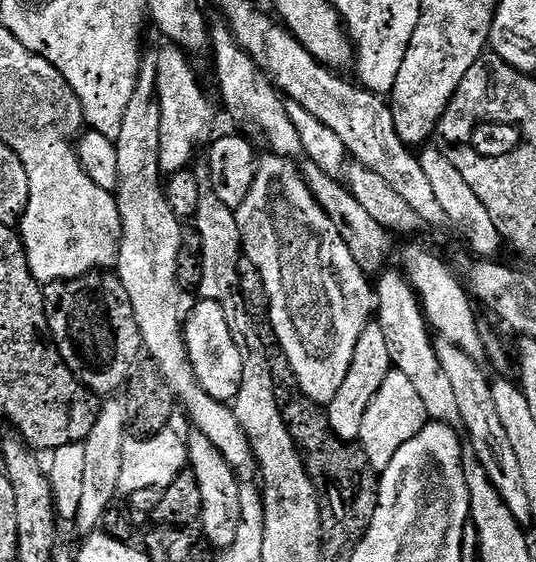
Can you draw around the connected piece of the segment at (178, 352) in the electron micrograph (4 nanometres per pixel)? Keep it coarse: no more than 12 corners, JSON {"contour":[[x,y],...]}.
{"contour":[[158,53],[114,142],[116,275],[149,360],[235,471],[233,408],[200,387],[176,275],[184,225],[160,167]]}

